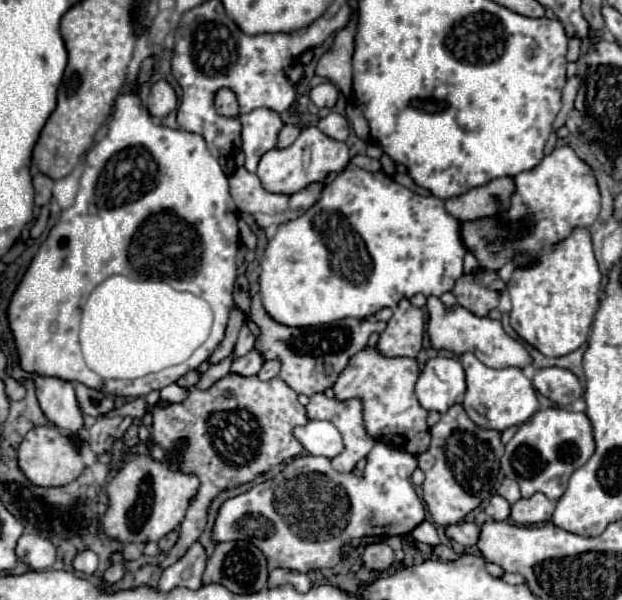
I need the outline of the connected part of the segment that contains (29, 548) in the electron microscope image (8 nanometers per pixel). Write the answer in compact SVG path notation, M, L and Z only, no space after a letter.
M25 533L17 543L17 555L31 569L45 569L55 563L55 545L41 535Z

